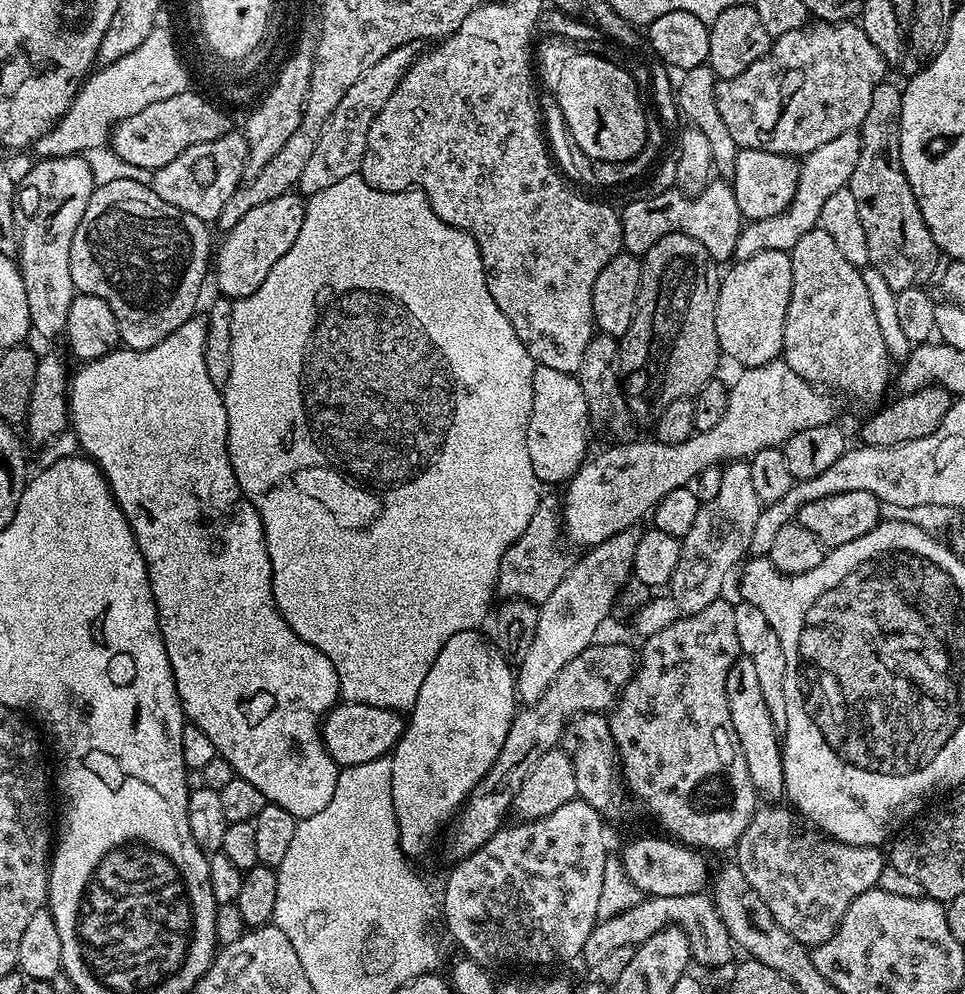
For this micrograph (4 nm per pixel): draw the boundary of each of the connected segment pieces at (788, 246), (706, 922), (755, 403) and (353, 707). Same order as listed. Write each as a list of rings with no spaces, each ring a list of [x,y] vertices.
[[[847,132],[838,134],[834,142],[826,146],[818,146],[818,150],[809,152],[803,157],[798,178],[798,190],[794,190],[794,198],[786,210],[782,210],[776,216],[765,220],[754,220],[745,223],[740,229],[738,246],[736,247],[736,260],[754,258],[754,254],[762,254],[762,250],[778,250],[791,253],[792,248],[811,228],[820,223],[822,206],[830,194],[848,187],[850,178],[854,174],[854,166],[858,166],[858,154],[860,153],[860,132]]]
[[[695,892],[685,896],[666,898],[665,896],[649,896],[641,898],[632,909],[616,914],[612,918],[599,921],[594,930],[590,930],[590,938],[586,938],[586,946],[582,953],[582,960],[589,966],[595,966],[610,954],[610,950],[619,950],[621,946],[636,948],[646,938],[654,938],[663,928],[681,928],[690,942],[692,960],[700,964],[728,964],[733,963],[732,948],[734,941],[729,936],[726,926],[716,909],[716,903],[711,895]]]
[[[783,359],[743,369],[739,374],[736,381],[731,381],[726,414],[722,414],[714,430],[696,432],[677,444],[637,439],[608,446],[612,448],[586,459],[564,488],[563,535],[583,546],[606,542],[614,534],[629,531],[643,516],[645,519],[670,490],[689,487],[708,467],[750,458],[758,450],[780,448],[794,434],[837,419],[837,397],[794,374]]]
[[[340,702],[322,721],[324,745],[340,768],[362,766],[366,762],[385,759],[400,741],[405,723],[405,717],[395,708]]]

